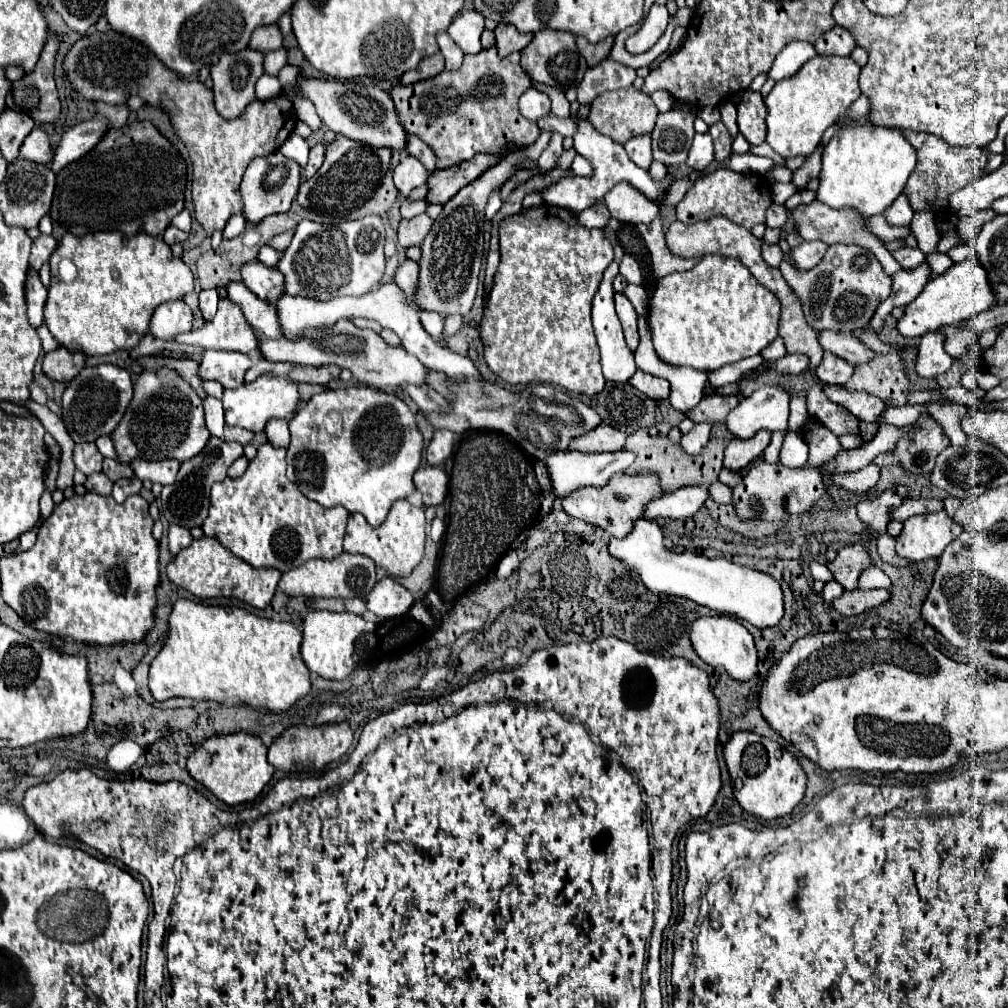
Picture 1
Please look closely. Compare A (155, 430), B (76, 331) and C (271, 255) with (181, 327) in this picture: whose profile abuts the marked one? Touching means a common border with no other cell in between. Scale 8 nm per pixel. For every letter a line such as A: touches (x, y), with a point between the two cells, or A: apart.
A: apart
B: touches (157, 307)
C: apart

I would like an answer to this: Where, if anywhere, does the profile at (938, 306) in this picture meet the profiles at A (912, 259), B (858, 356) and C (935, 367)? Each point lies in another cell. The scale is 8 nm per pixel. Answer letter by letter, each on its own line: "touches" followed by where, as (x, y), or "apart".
A: apart
B: apart
C: touches (932, 330)

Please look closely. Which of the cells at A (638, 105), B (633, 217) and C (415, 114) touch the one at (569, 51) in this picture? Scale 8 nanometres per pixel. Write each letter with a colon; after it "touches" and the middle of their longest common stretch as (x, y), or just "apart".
A: apart
B: apart
C: touches (523, 69)

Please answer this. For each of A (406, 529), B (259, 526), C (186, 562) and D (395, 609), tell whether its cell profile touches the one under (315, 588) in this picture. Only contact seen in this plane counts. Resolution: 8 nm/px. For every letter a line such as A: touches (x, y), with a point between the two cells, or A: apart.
A: touches (362, 555)
B: touches (313, 559)
C: touches (278, 580)
D: touches (372, 590)

